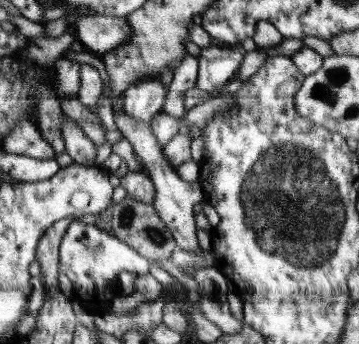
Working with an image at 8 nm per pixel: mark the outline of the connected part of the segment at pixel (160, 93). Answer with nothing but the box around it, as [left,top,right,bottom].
[122,76,168,122]

